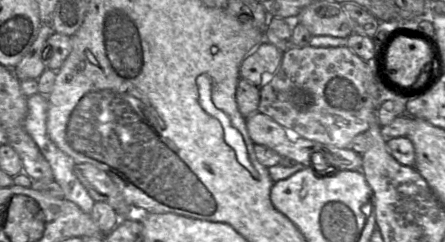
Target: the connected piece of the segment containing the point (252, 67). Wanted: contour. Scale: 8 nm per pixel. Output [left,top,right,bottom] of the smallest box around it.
[240,40,283,87]

